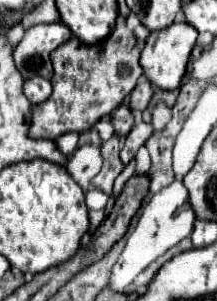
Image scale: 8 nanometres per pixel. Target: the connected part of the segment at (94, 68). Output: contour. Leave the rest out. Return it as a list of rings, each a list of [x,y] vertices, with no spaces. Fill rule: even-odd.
[[[117,18],[115,30],[99,44],[87,46],[79,38],[67,40],[51,54],[53,62],[53,94],[43,104],[33,106],[31,138],[59,138],[67,132],[83,132],[93,128],[103,116],[111,114],[123,98],[131,94],[143,74],[139,66],[141,48],[135,34],[125,26],[125,18]]]

